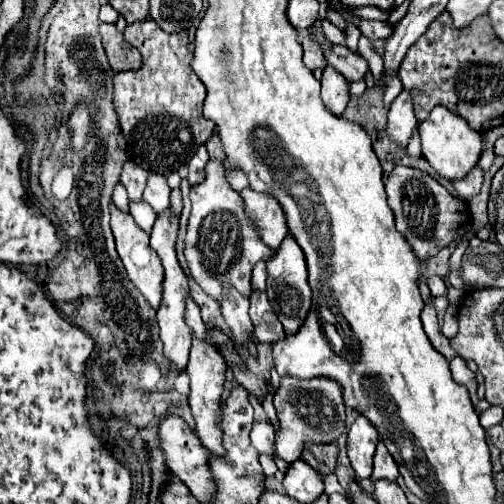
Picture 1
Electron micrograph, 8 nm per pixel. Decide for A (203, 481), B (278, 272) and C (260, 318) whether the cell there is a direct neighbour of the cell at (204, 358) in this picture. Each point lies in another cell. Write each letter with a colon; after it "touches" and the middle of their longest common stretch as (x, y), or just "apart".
A: touches (199, 439)
B: apart
C: apart

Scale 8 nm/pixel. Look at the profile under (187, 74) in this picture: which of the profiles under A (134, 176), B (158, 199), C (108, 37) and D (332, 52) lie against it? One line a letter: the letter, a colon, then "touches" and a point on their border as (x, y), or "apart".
A: touches (139, 166)
B: touches (158, 173)
C: touches (137, 50)
D: apart

